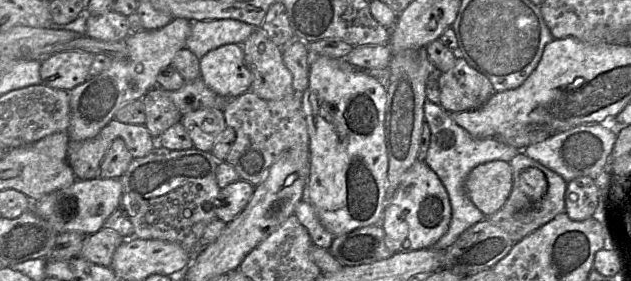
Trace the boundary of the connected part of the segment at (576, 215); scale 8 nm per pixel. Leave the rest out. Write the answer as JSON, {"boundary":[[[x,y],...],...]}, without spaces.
{"boundary":[[[588,176],[567,182],[565,212],[575,221],[586,220],[599,213],[599,188]]]}

